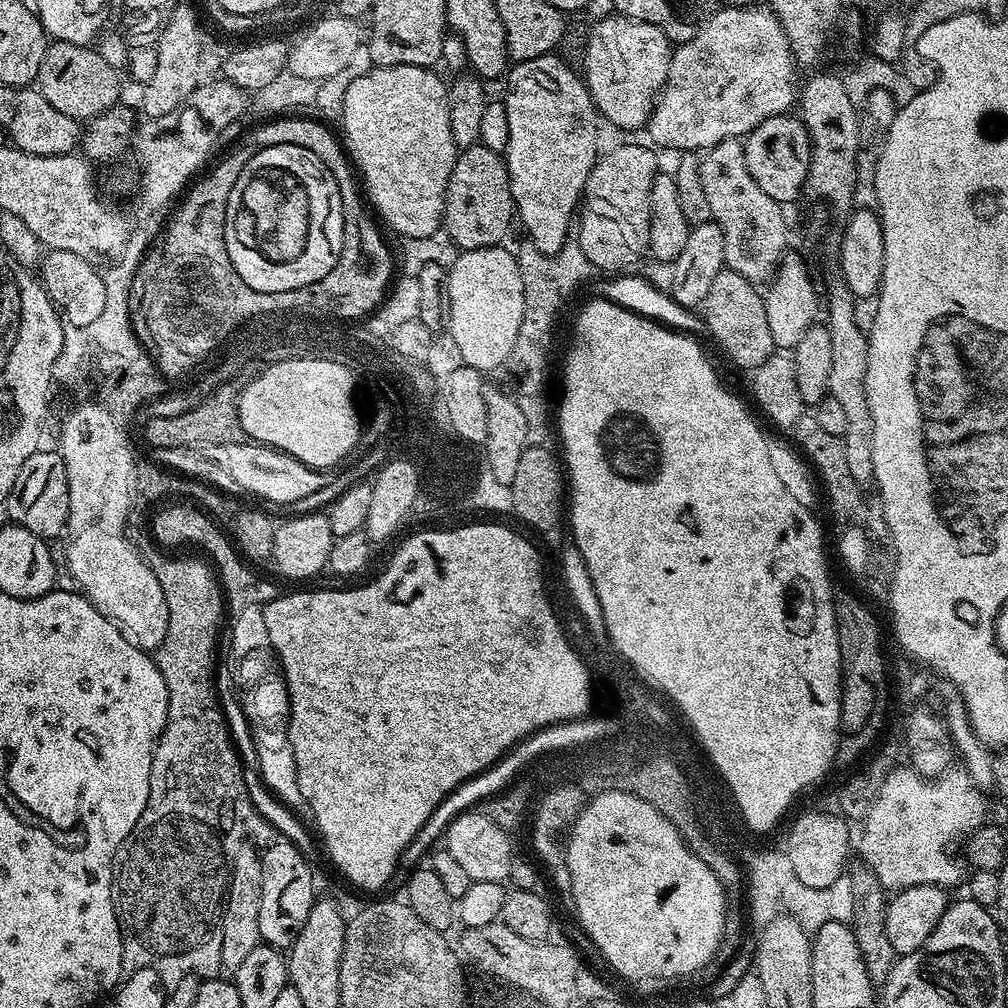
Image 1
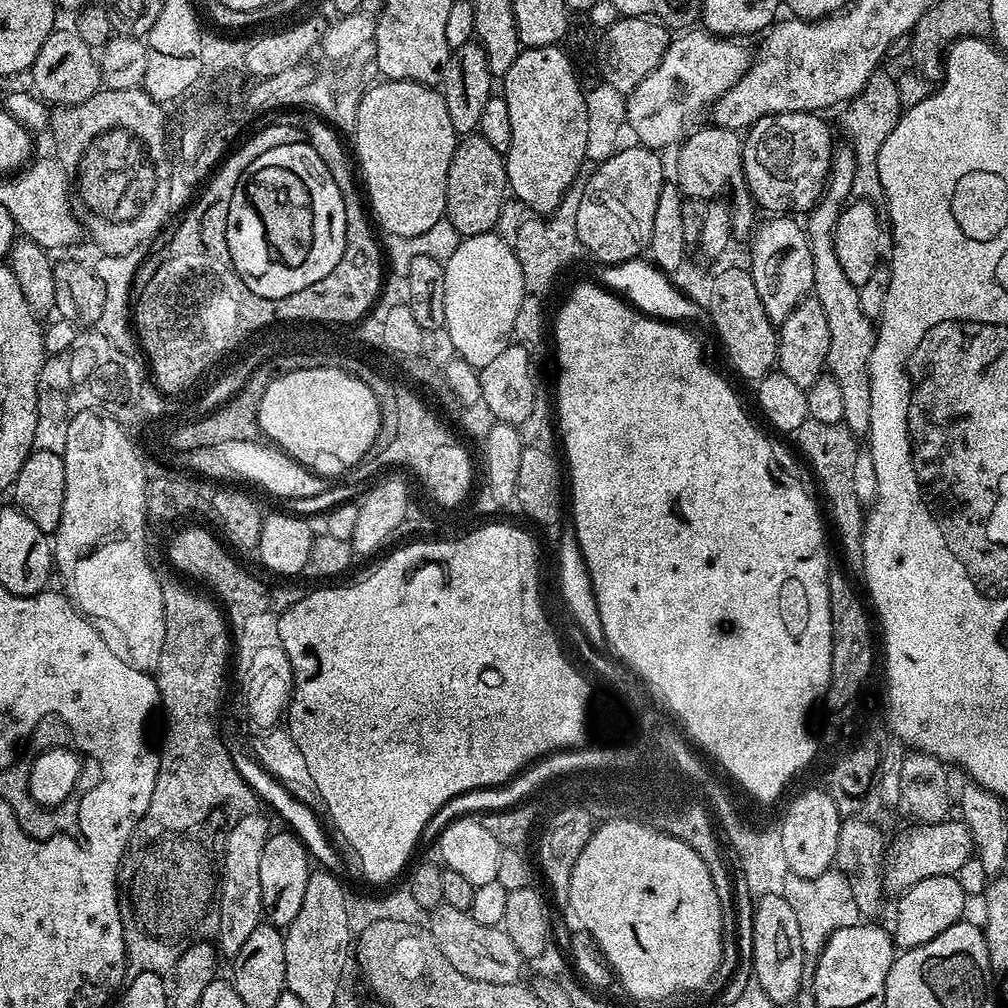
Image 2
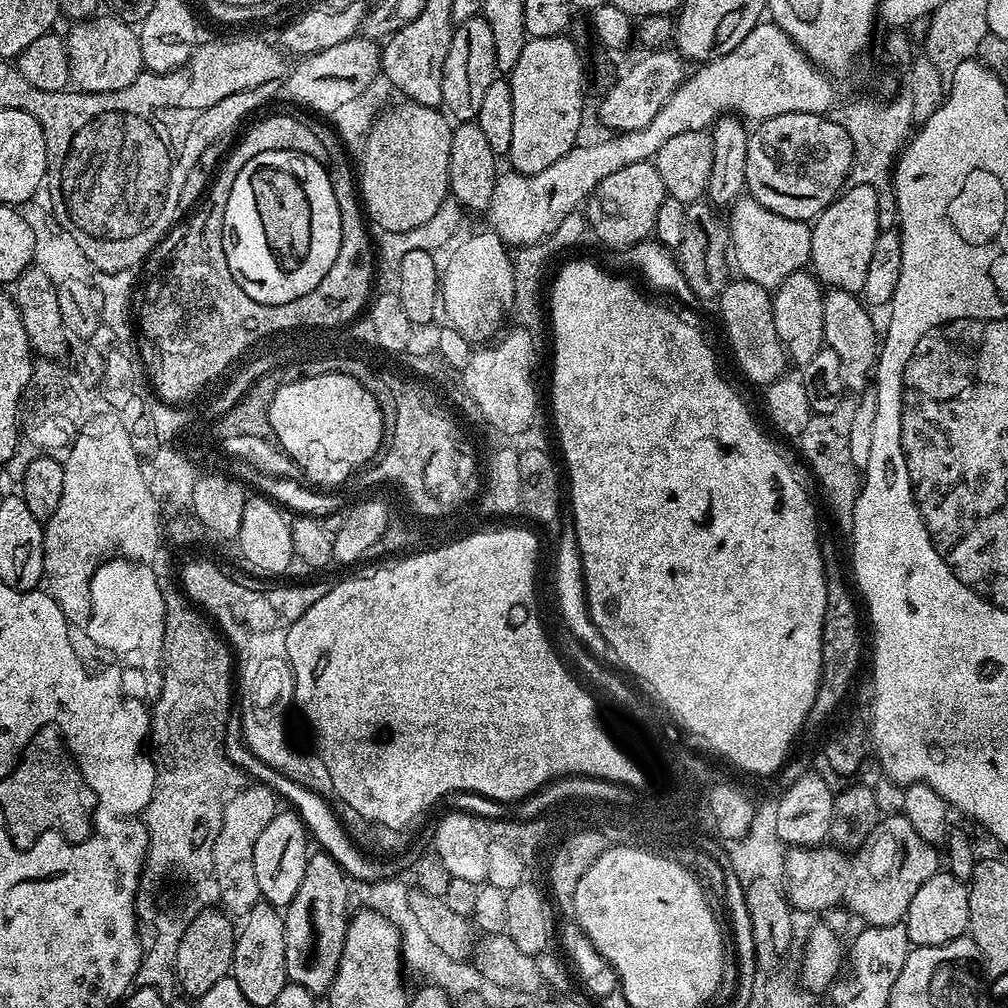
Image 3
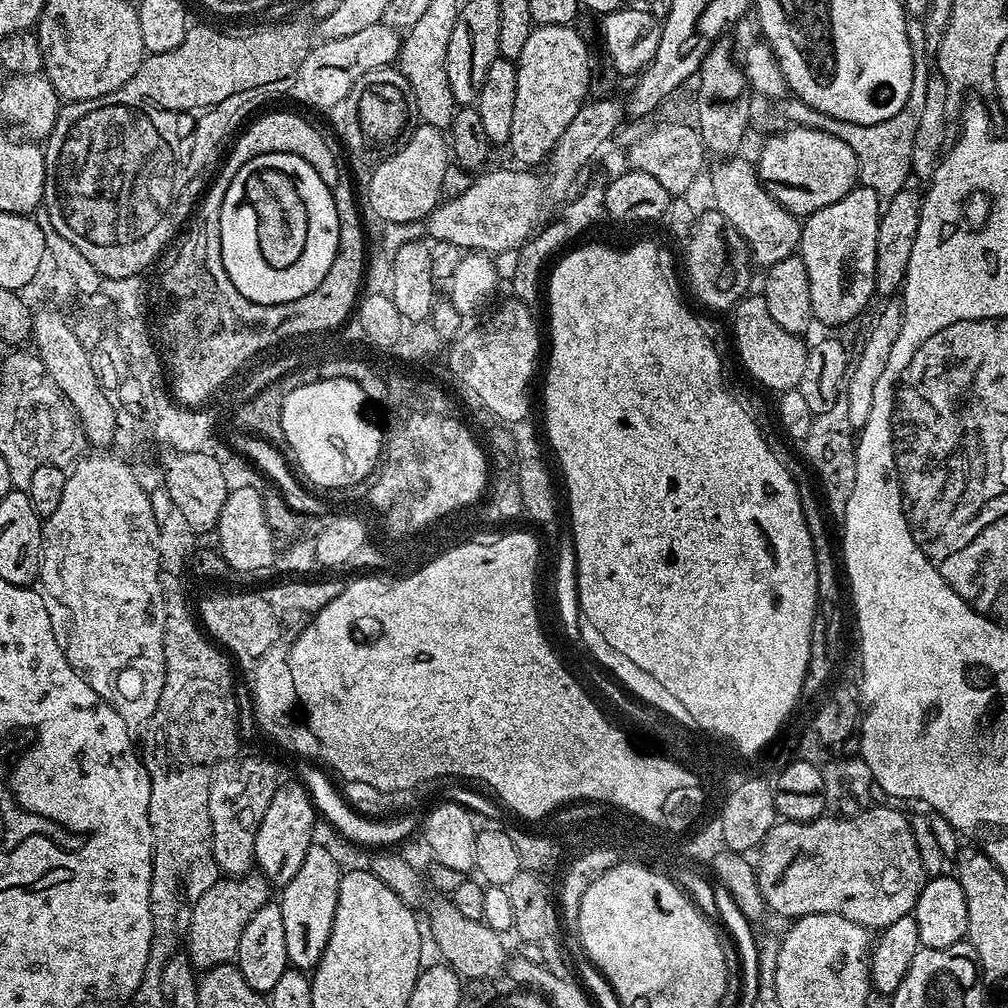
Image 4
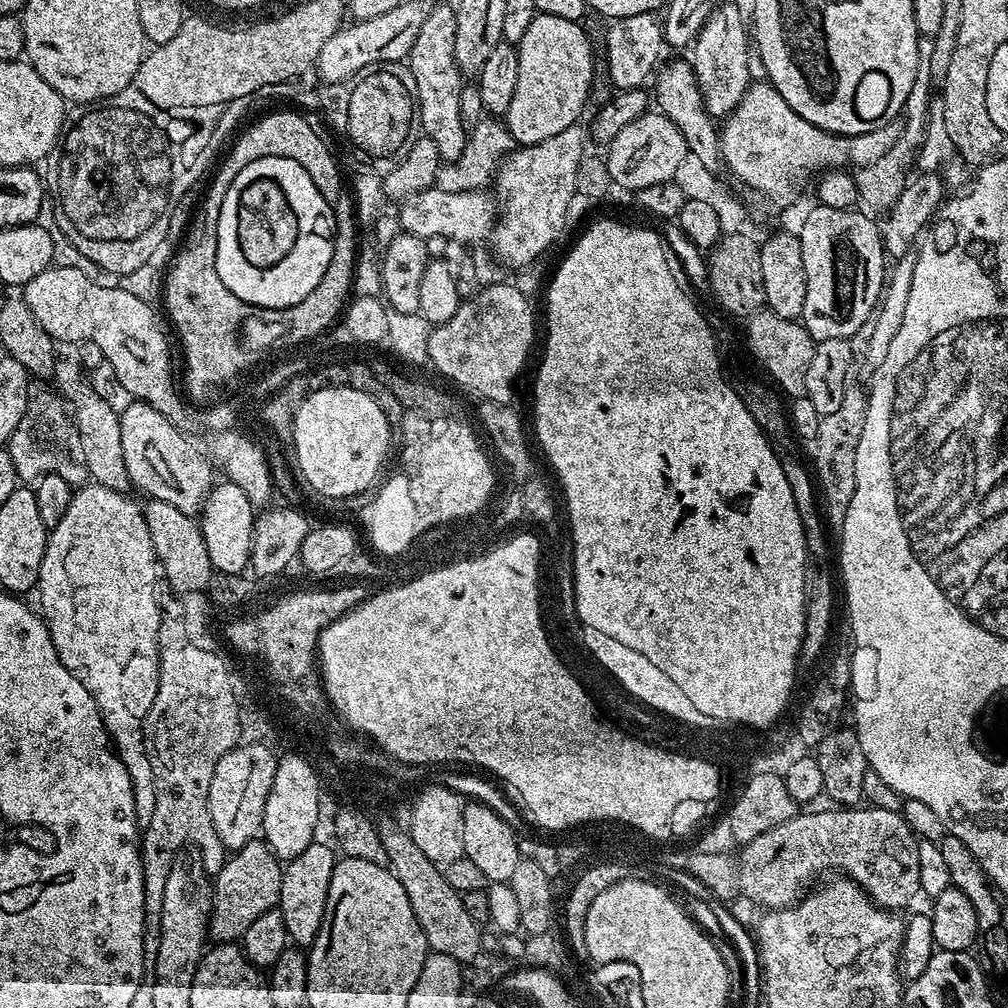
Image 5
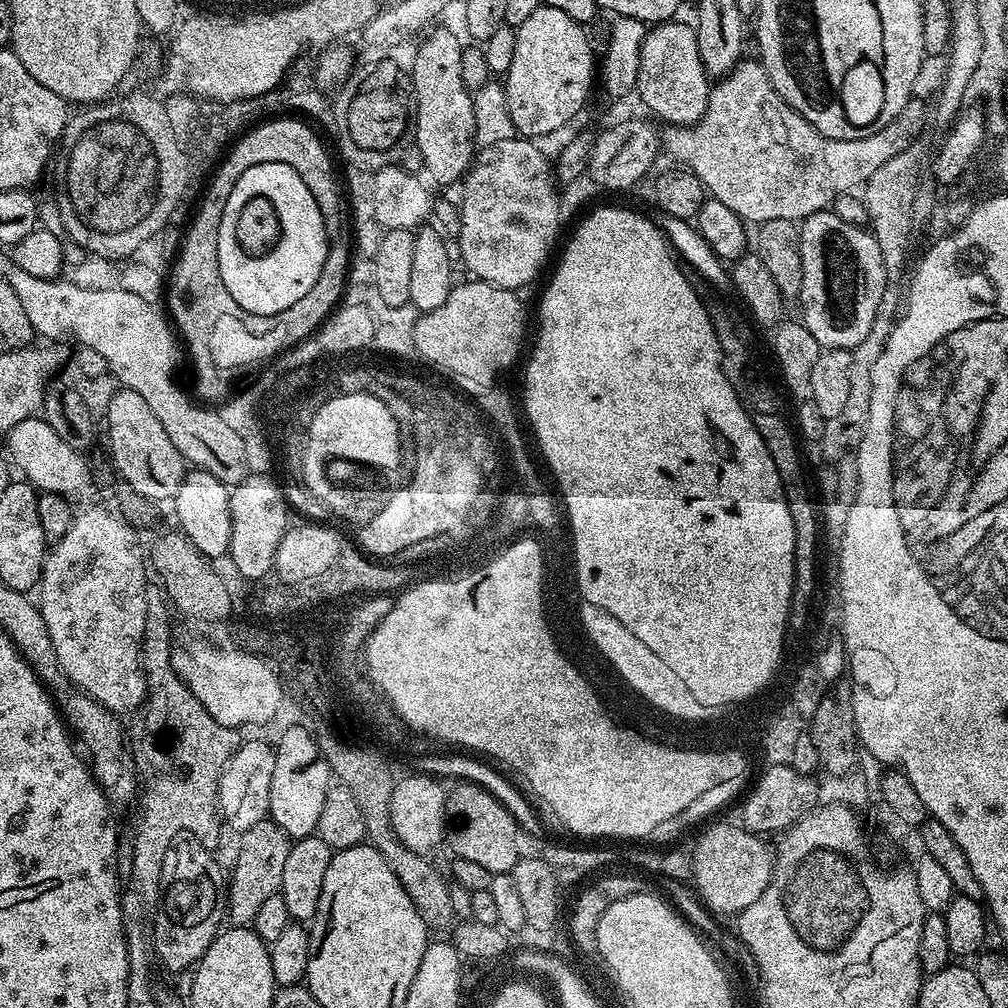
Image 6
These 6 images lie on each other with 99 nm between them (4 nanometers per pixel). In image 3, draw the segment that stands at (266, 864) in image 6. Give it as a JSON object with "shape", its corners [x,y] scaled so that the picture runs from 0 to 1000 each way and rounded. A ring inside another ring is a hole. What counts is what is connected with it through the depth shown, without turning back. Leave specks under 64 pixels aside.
{"shape":[[[215,900],[202,901],[189,913],[188,919],[178,933],[177,945],[174,947],[174,973],[181,980],[184,989],[196,992],[208,982],[213,974],[229,965],[234,921],[229,910]]]}

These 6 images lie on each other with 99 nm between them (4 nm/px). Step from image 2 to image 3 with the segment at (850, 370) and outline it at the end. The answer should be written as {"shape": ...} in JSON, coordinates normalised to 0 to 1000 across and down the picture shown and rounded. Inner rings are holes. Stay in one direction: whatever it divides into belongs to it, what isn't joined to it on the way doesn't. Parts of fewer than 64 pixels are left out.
{"shape":[[[821,286],[817,292],[815,315],[817,316],[817,339],[831,351],[835,363],[835,379],[842,390],[853,391],[862,384],[871,356],[871,329],[856,297],[848,290],[834,286]]]}

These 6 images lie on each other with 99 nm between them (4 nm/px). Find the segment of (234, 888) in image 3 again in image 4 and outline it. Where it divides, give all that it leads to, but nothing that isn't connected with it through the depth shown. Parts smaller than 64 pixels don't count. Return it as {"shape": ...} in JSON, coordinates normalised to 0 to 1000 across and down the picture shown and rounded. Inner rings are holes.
{"shape":[[[242,750],[215,758],[206,782],[206,803],[210,816],[212,855],[223,870],[238,870],[252,861],[252,831],[260,815],[260,808],[268,800],[276,781],[274,758],[262,750]]]}

